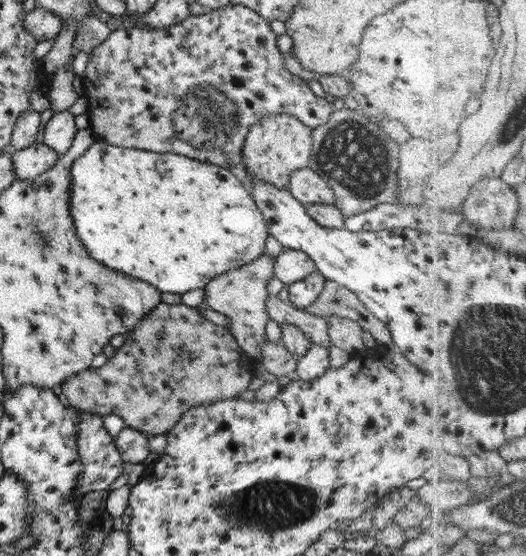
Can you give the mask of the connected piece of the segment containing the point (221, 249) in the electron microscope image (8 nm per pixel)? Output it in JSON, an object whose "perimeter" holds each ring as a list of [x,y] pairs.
{"perimeter":[[[95,139],[82,155],[72,161],[69,172],[70,184],[67,205],[69,206],[69,215],[73,222],[74,232],[78,234],[78,240],[82,242],[84,250],[94,260],[98,260],[100,264],[108,268],[114,268],[114,270],[118,270],[122,274],[128,274],[132,278],[144,280],[144,282],[152,284],[160,292],[184,294],[187,290],[204,288],[210,278],[253,261],[265,250],[264,240],[266,240],[267,235],[265,222],[262,220],[260,211],[257,209],[250,193],[248,194],[246,188],[230,173],[229,169],[192,160],[178,154],[122,148]]]}

